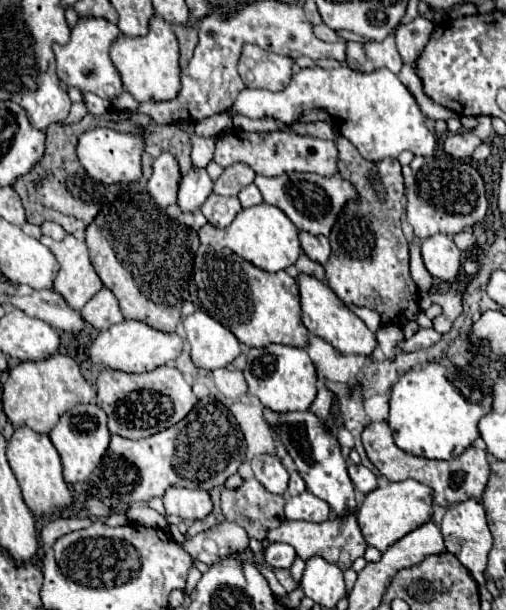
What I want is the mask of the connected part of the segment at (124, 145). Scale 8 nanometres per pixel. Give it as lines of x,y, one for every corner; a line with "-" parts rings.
95,128
85,132
77,144
77,156
87,174
103,184
133,184
141,178
141,154
145,146
145,128
135,134
121,134
109,128

